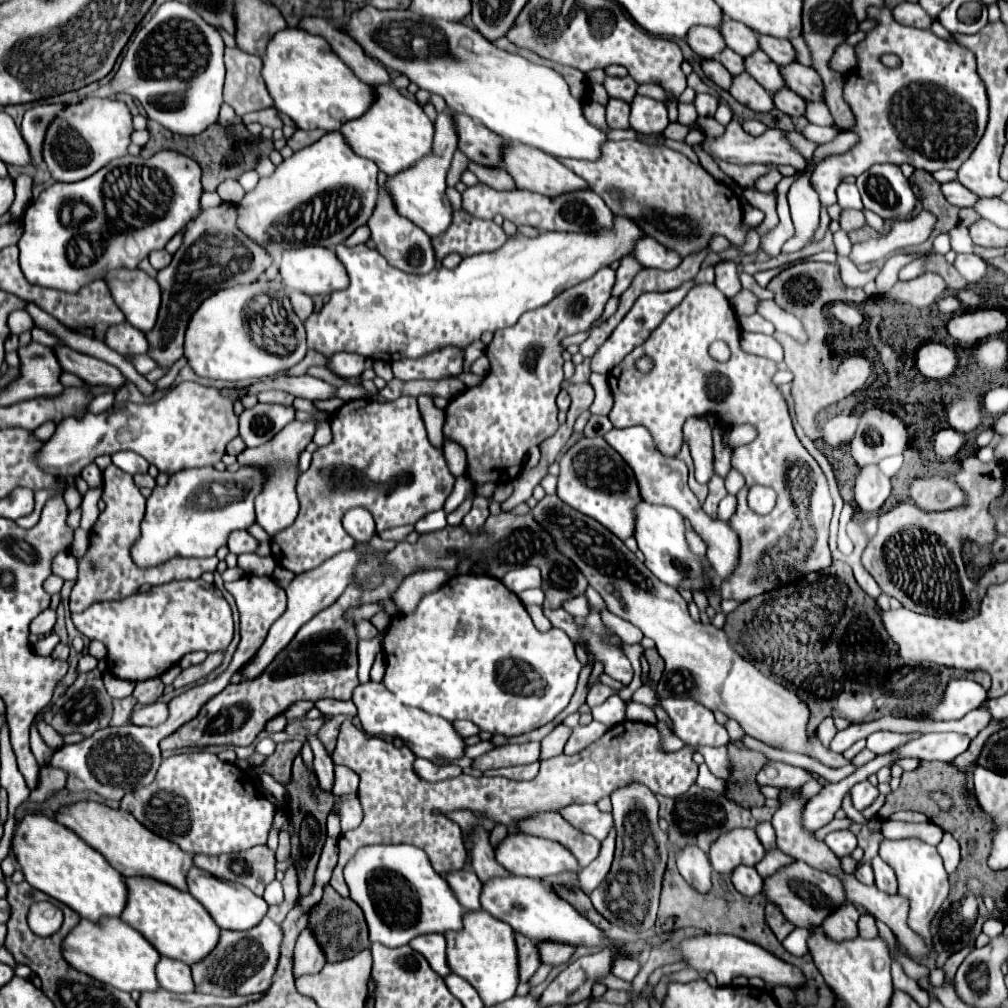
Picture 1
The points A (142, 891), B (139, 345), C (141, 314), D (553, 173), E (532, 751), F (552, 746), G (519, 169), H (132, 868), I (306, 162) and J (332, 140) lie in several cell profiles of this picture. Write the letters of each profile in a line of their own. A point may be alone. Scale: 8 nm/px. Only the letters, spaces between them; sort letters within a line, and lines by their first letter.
A
B
C
D G
E
F
H
I J

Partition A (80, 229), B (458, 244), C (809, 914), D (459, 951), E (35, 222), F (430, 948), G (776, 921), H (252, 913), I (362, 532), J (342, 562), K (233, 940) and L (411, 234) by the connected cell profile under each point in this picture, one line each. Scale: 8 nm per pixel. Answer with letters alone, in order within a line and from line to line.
A E
B
C
D
F
G
H
I
J
K
L

